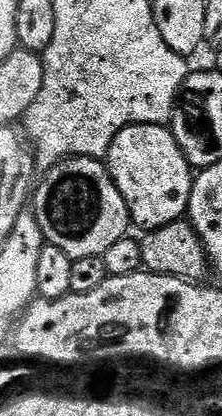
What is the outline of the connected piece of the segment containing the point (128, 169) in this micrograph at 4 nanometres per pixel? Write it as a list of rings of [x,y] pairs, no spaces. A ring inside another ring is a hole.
[[[132,124],[119,130],[109,147],[107,167],[127,202],[130,221],[141,230],[162,228],[188,213],[195,172],[166,125]]]

